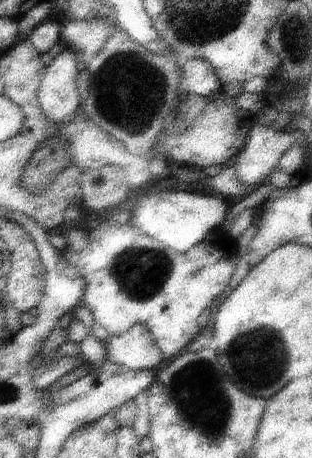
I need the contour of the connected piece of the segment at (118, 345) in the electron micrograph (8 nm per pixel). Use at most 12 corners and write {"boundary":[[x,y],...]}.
{"boundary":[[99,322],[89,334],[107,342],[107,360],[151,370],[165,360],[145,324],[109,336]]}

